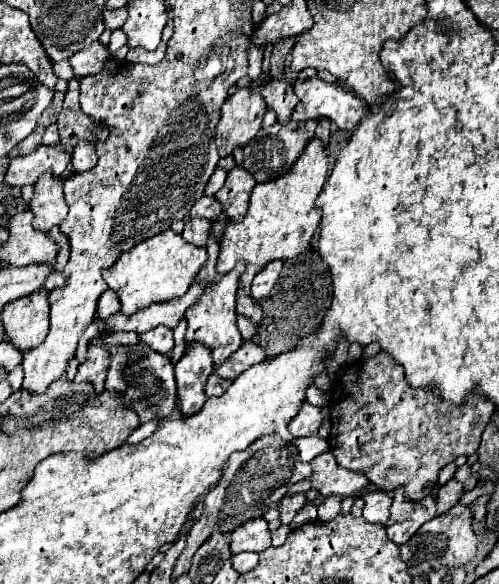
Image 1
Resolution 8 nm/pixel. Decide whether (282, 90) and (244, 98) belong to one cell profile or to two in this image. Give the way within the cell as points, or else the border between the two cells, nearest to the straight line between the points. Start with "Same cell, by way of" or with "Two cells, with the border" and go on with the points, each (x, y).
Two cells, with the border (268, 109), (267, 104), (264, 102), (261, 91), (266, 87), (266, 84), (269, 84), (272, 80)

